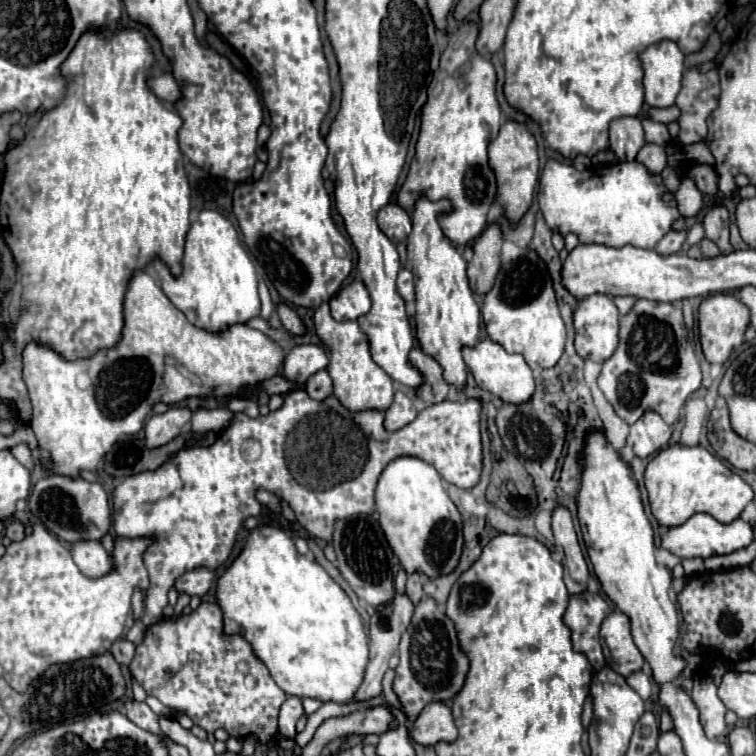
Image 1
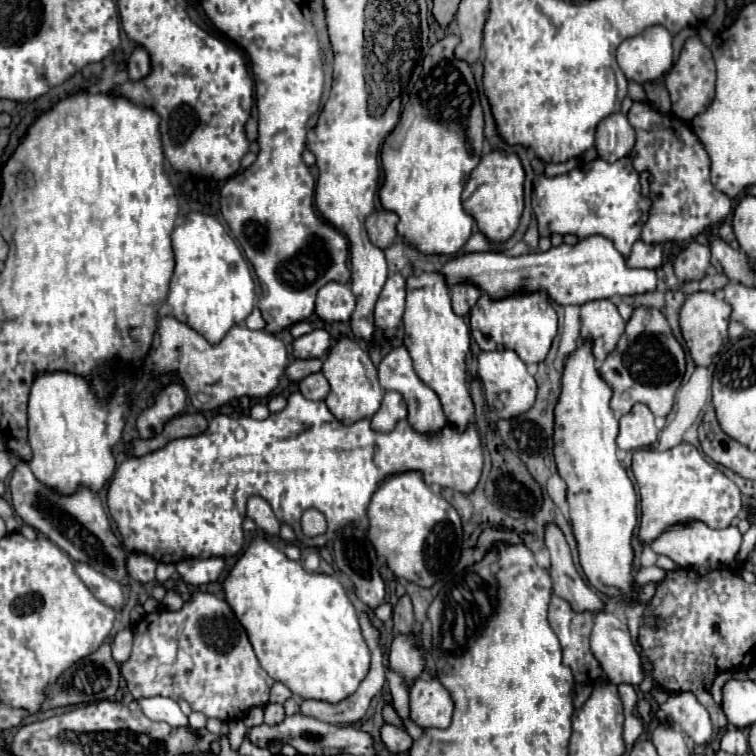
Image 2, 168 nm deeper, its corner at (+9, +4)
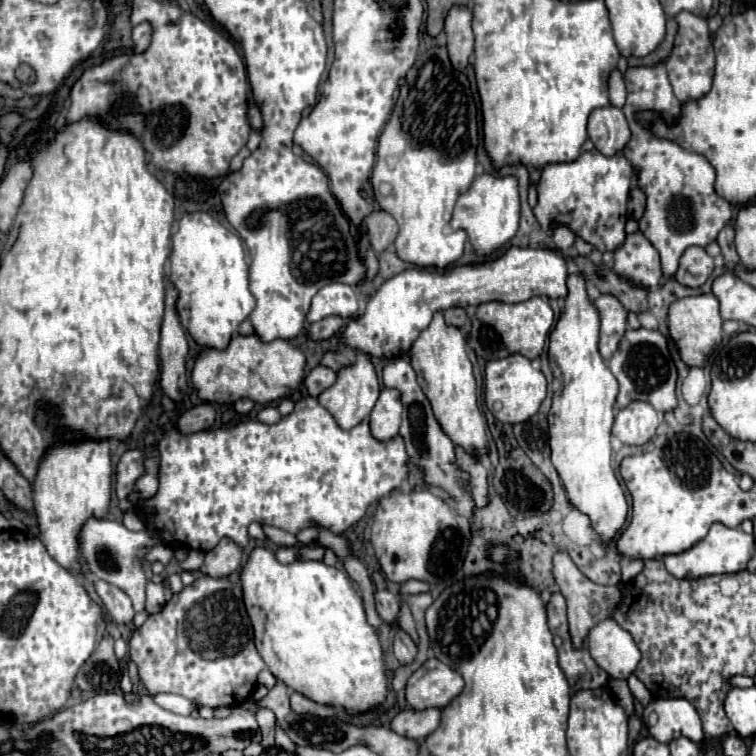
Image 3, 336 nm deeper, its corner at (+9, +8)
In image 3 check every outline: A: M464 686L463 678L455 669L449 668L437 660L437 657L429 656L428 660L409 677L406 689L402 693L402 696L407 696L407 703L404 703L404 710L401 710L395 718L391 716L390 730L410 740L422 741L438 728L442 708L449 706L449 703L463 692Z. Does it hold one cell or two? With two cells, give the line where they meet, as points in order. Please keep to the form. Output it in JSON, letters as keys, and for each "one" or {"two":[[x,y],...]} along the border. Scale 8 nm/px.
{"A":{"two":[[405,706],[407,705],[415,710],[427,707],[441,709]]}}

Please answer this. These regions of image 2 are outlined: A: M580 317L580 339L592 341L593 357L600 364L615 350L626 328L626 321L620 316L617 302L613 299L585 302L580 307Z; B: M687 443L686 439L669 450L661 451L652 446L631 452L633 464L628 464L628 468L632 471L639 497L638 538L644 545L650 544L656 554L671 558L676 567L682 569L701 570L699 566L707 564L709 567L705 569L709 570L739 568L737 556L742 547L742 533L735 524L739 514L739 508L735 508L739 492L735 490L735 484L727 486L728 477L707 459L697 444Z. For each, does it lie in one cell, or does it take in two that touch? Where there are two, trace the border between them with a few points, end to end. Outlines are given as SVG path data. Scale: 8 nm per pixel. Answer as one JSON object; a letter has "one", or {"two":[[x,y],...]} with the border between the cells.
{"A":"one","B":{"two":[[734,524],[713,528],[698,520],[676,523],[649,543]]}}

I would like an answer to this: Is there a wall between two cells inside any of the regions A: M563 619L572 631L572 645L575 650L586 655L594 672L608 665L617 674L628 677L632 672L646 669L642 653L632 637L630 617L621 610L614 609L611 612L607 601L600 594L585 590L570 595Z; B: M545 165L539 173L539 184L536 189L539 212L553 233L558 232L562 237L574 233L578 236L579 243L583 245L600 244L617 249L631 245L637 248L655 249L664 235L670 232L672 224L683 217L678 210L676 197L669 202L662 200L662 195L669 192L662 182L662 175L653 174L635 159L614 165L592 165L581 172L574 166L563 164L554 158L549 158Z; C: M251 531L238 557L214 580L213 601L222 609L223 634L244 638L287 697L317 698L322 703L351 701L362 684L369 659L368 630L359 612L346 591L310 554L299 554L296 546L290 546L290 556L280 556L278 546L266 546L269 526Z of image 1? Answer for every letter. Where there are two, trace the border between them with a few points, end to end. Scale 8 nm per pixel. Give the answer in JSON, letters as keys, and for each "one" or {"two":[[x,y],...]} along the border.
{"A":{"two":[[611,612],[601,622],[598,630],[605,664]]},"B":"one","C":"one"}

